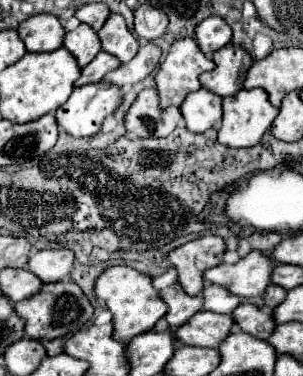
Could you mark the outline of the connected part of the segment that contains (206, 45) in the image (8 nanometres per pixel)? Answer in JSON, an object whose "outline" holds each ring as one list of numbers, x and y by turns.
{"outline":[[210,16,196,26,196,42,206,56,230,44,230,38,232,38,230,26,218,16]]}

